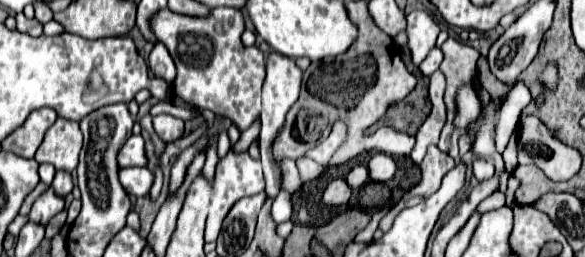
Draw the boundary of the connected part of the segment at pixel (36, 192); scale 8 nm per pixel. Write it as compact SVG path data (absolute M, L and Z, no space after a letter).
M39 182L39 184L35 187L35 189L26 197L22 207L20 208L20 215L28 215L33 203L35 200L48 188L48 185L43 182Z

